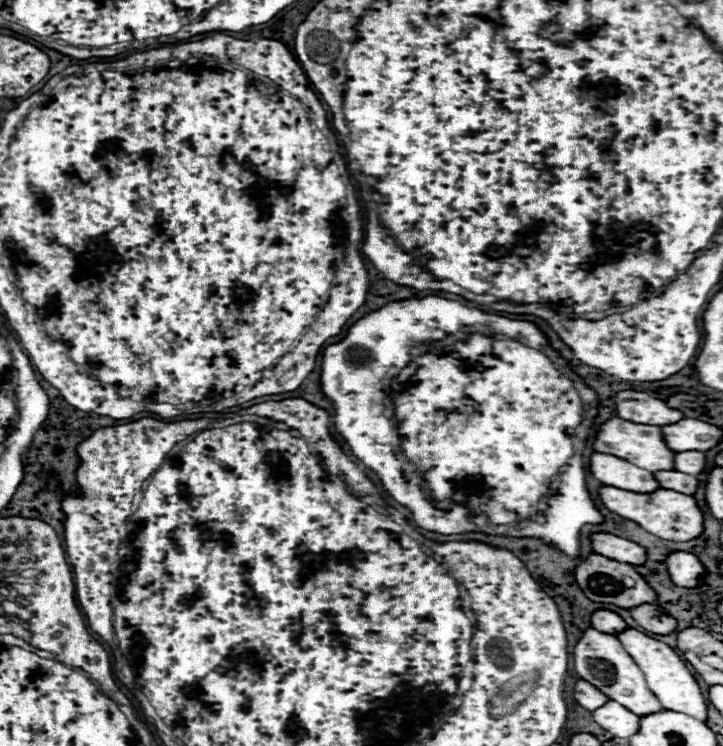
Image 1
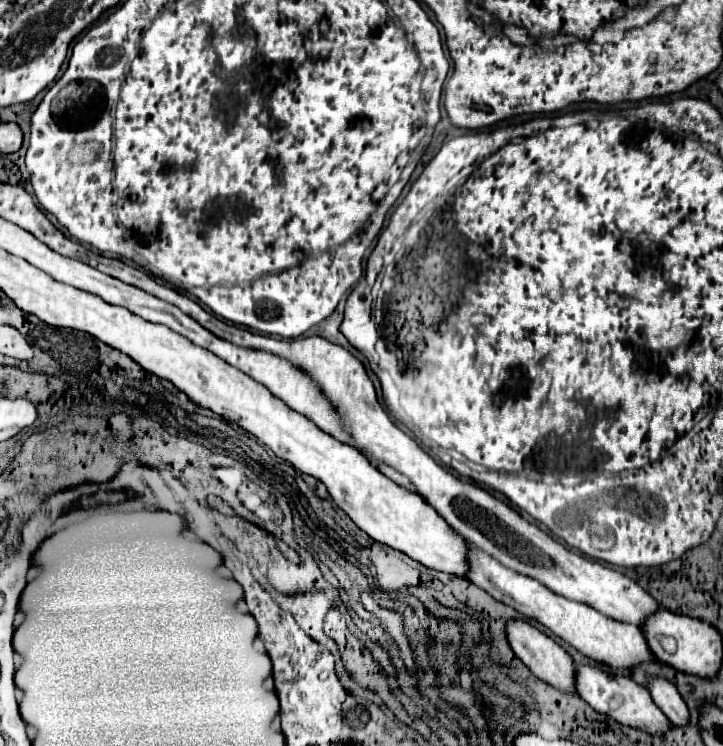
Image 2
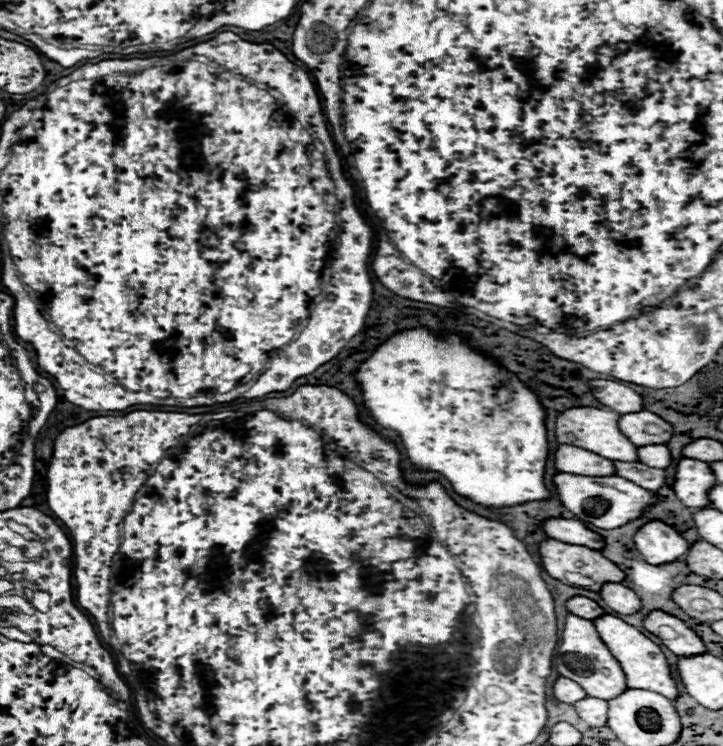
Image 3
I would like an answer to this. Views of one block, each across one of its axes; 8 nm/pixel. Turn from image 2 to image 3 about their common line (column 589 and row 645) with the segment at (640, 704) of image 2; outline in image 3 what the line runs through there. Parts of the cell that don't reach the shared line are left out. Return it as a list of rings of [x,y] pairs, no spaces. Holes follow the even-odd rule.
[[[652,610],[644,616],[644,628],[658,636],[662,644],[672,650],[676,656],[692,656],[692,654],[704,654],[706,648],[702,640],[690,630],[682,620],[676,616],[670,616],[662,610]]]

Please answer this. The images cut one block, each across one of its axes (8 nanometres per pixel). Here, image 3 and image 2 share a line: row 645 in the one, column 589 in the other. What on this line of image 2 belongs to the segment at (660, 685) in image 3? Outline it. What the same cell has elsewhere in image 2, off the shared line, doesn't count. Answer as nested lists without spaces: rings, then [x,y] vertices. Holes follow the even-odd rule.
[[[466,540],[466,546],[470,546],[466,562],[468,562],[468,572],[466,578],[486,590],[492,598],[512,606],[526,618],[538,620],[540,624],[548,626],[556,636],[566,640],[570,646],[580,650],[582,654],[608,664],[610,668],[624,668],[624,666],[634,666],[644,660],[652,660],[654,656],[650,654],[650,648],[646,646],[646,640],[642,638],[642,630],[634,624],[628,622],[618,622],[612,618],[606,618],[602,612],[594,610],[592,606],[576,600],[562,598],[560,594],[552,592],[544,584],[540,584],[534,578],[528,578],[524,574],[518,574],[514,570],[508,570],[504,564],[500,564],[496,558],[480,550],[476,544]]]

